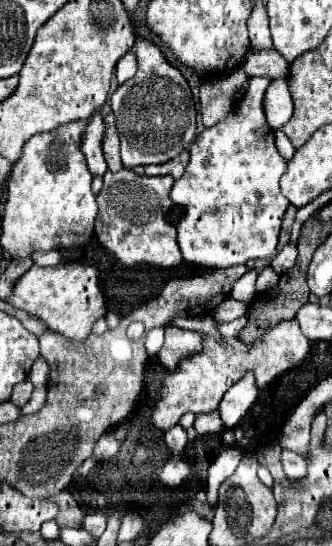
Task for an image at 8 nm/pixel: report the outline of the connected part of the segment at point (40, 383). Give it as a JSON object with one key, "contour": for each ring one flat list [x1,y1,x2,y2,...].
{"contour":[[39,357,39,359,33,363,33,369,31,369,29,381,33,383,33,387,45,387,45,385,47,385,47,375,49,375,47,361,45,361,43,357]]}

